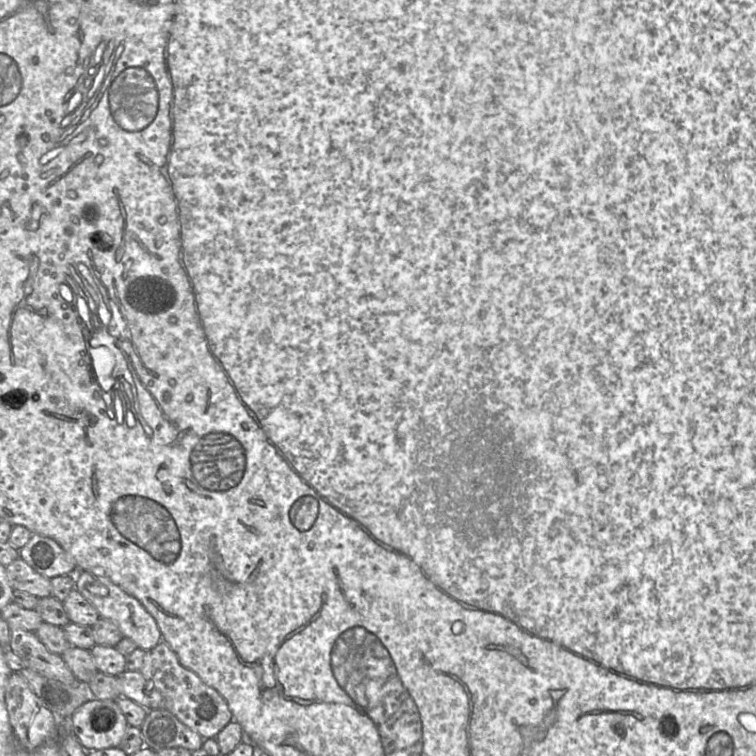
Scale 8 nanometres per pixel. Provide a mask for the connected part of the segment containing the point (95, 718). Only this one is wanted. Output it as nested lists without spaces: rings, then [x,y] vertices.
[[[91,698],[70,717],[72,732],[86,751],[118,747],[129,726],[113,699]]]

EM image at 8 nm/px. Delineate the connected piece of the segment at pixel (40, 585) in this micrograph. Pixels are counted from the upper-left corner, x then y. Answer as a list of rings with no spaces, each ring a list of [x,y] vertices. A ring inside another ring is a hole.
[[[20,557],[5,566],[5,571],[14,590],[27,592],[37,598],[51,596],[51,579],[35,571]]]

